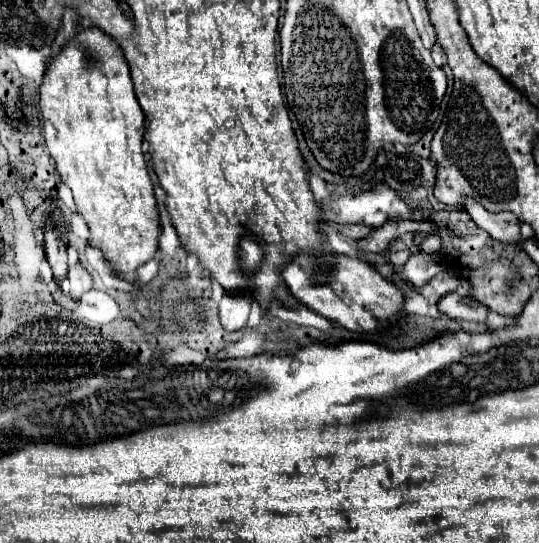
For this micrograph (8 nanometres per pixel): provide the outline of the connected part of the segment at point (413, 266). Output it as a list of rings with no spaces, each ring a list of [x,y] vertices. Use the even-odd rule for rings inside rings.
[[[418,252],[408,258],[408,262],[402,268],[402,280],[408,284],[408,288],[422,288],[432,276],[440,272],[440,264],[436,262],[436,256]]]

